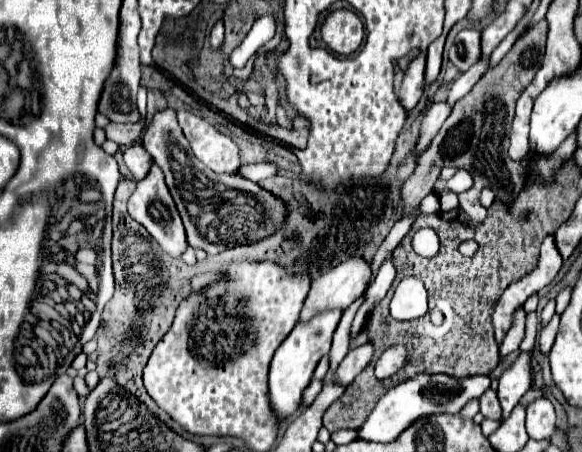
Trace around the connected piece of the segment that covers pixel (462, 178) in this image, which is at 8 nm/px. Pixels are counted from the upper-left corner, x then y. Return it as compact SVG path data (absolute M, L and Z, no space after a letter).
M458 169L458 173L456 173L450 181L438 181L438 183L434 185L434 191L436 191L436 195L440 195L444 189L454 191L454 193L462 193L462 191L468 191L470 187L472 187L472 177L470 177L470 173Z

